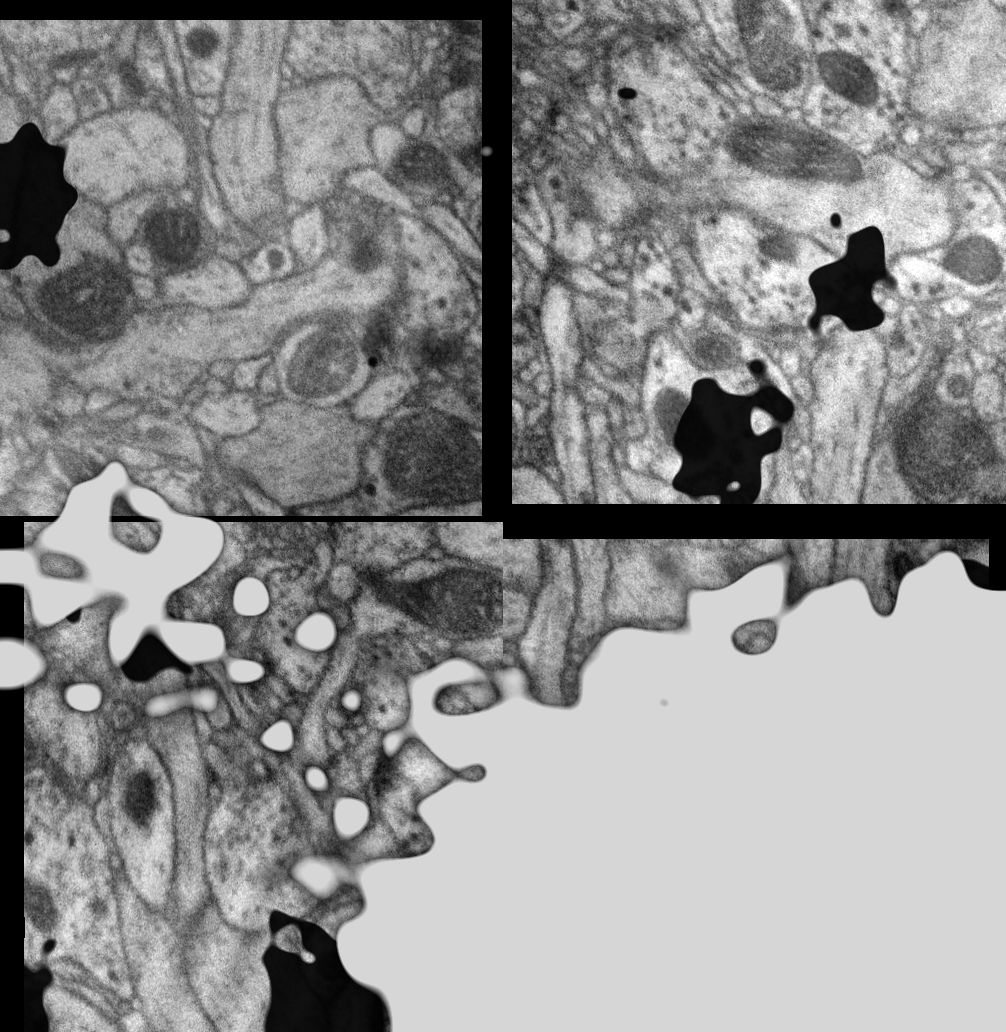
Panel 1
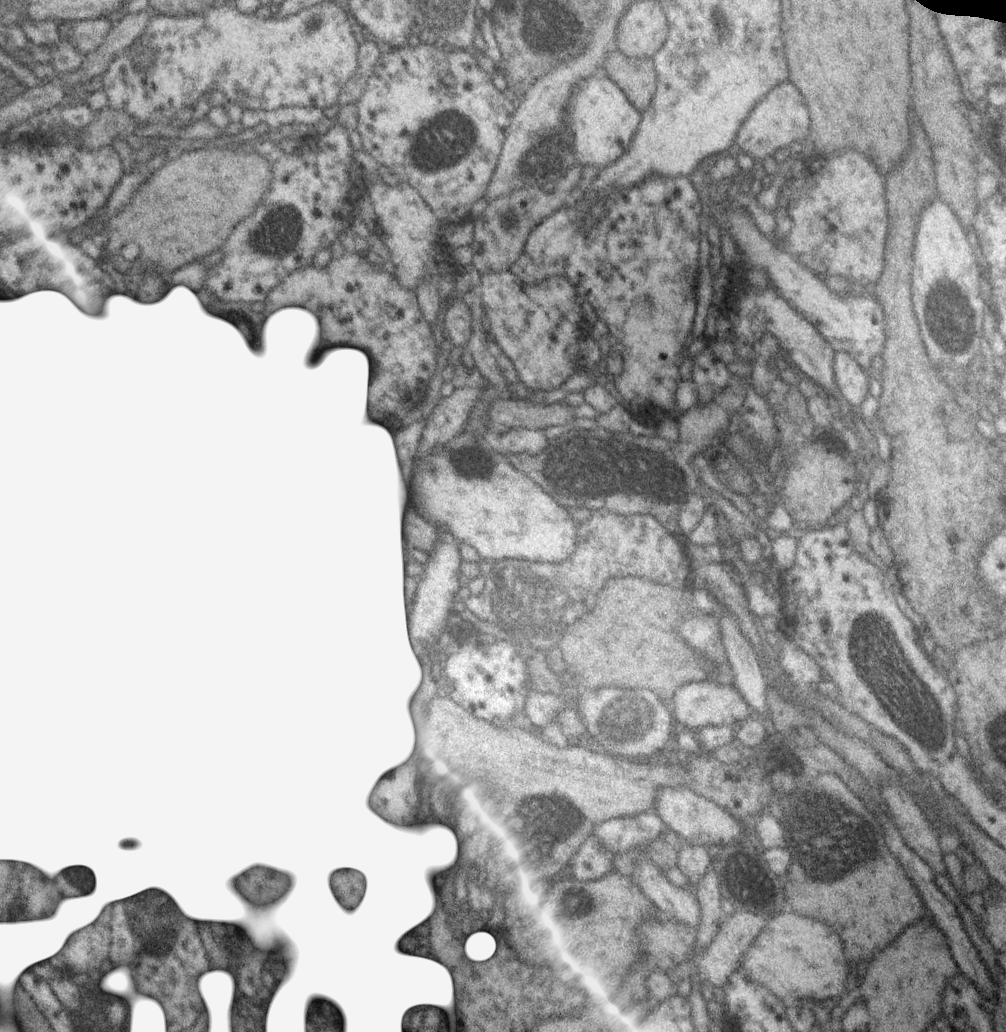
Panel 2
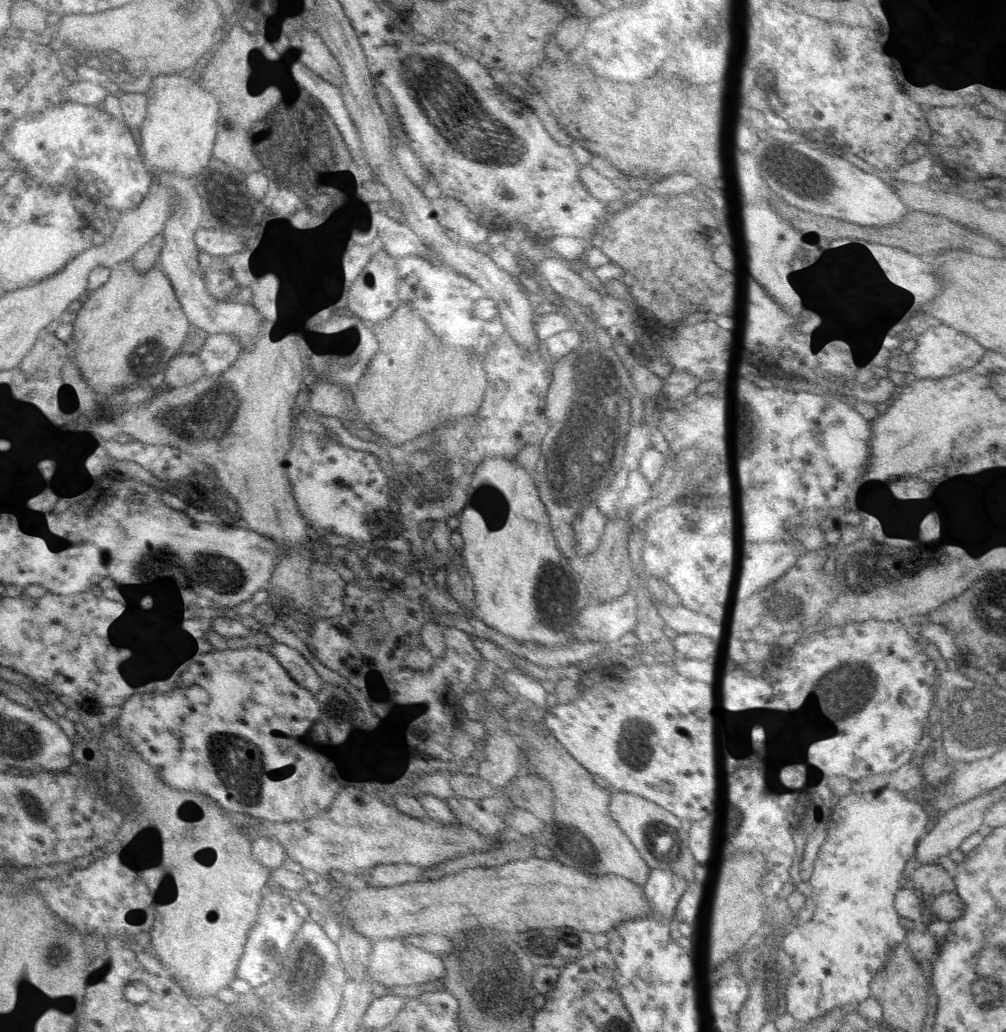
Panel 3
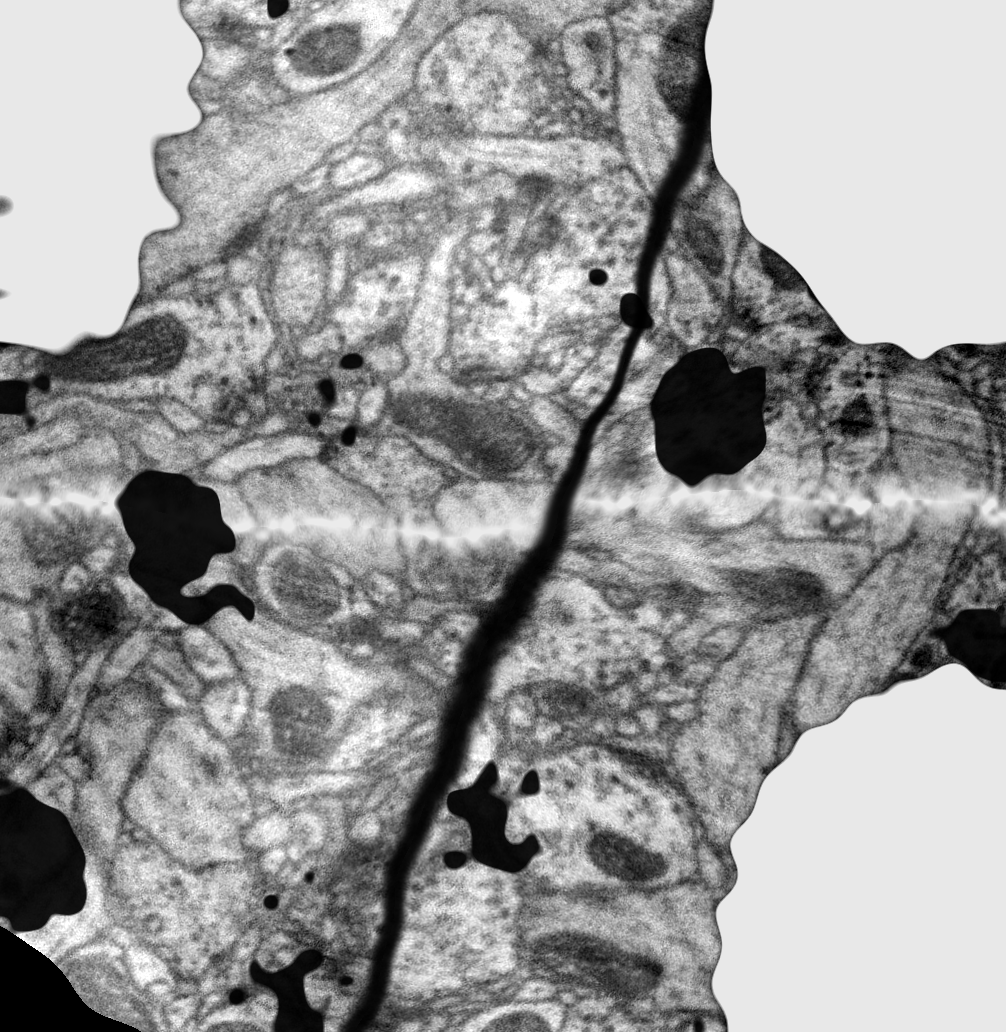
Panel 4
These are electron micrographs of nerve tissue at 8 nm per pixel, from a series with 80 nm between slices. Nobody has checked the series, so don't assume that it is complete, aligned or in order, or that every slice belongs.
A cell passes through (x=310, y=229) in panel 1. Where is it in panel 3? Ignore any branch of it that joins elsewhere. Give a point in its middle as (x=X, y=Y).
(x=183, y=369)

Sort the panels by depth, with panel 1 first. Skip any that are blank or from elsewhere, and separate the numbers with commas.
1, 4, 2, 3

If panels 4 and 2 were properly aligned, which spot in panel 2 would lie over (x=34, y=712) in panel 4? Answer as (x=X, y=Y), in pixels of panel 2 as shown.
(x=726, y=976)

